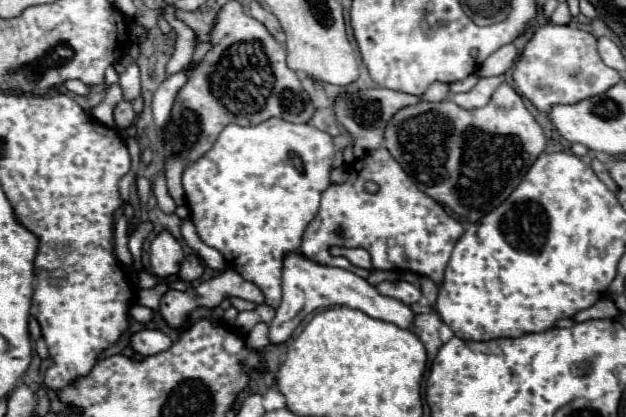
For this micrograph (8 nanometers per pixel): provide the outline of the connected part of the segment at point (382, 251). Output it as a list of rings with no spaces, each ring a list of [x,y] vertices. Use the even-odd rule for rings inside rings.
[[[384,147],[368,153],[350,167],[346,183],[330,185],[322,195],[322,205],[316,219],[308,225],[302,239],[302,255],[314,263],[340,267],[360,277],[368,277],[372,271],[412,271],[432,279],[436,285],[444,281],[444,269],[448,265],[454,239],[464,235],[460,221],[452,219],[440,203],[424,195],[404,173],[404,169],[384,151]],[[366,181],[376,181],[380,191],[370,195],[364,191]],[[342,227],[344,235],[336,235]],[[330,247],[364,247],[372,257],[372,269],[354,267],[346,257],[330,255]]]

